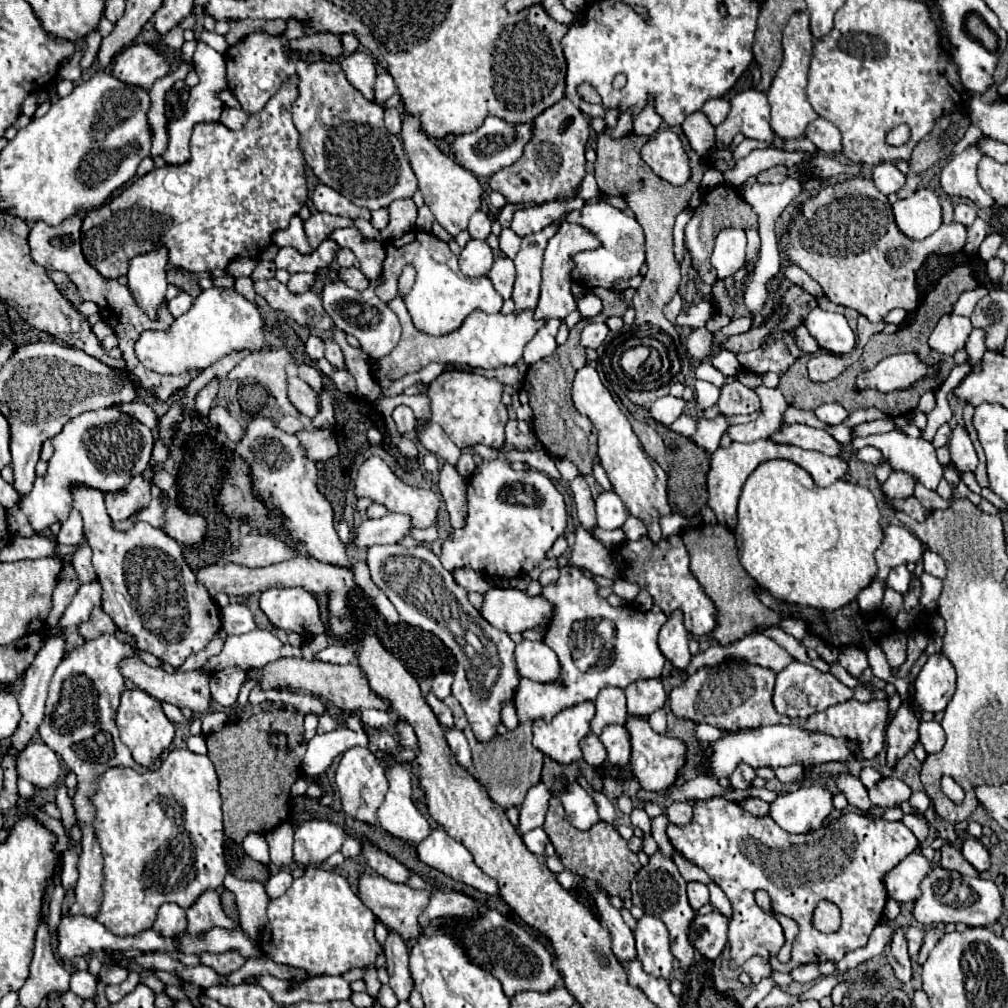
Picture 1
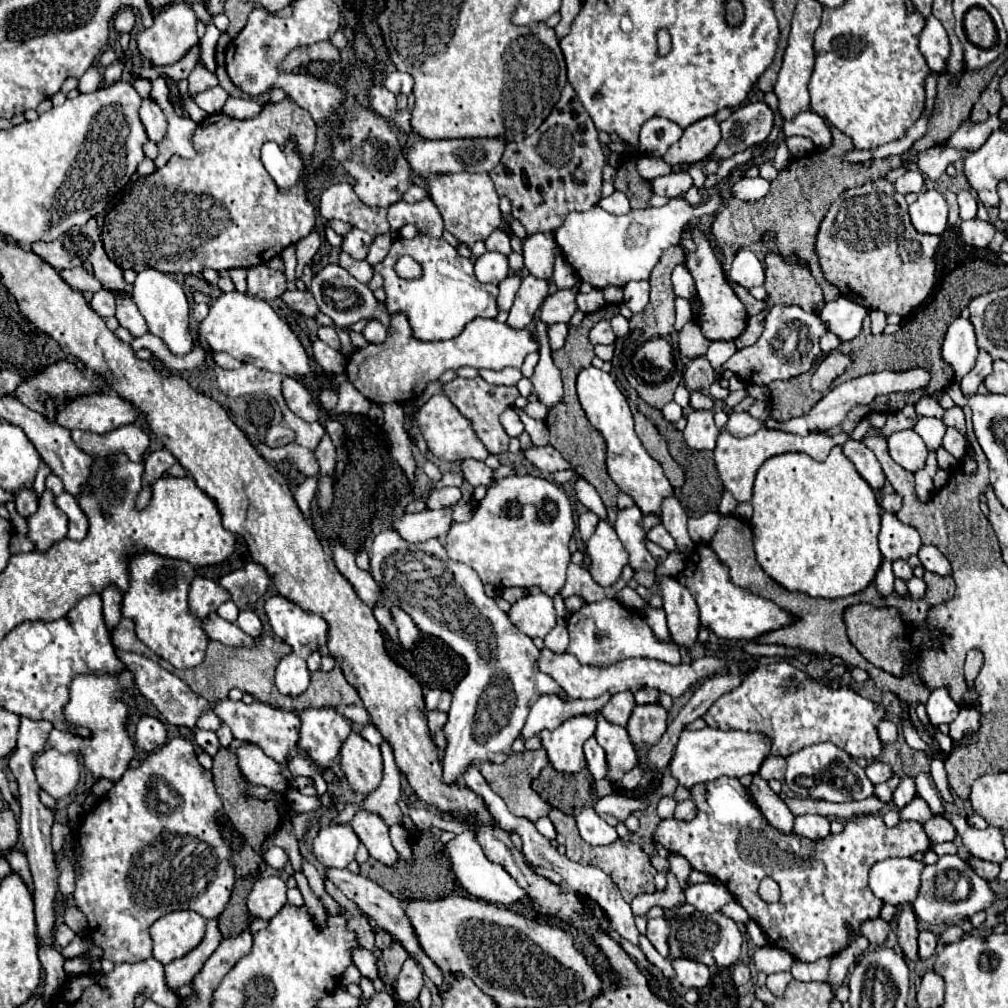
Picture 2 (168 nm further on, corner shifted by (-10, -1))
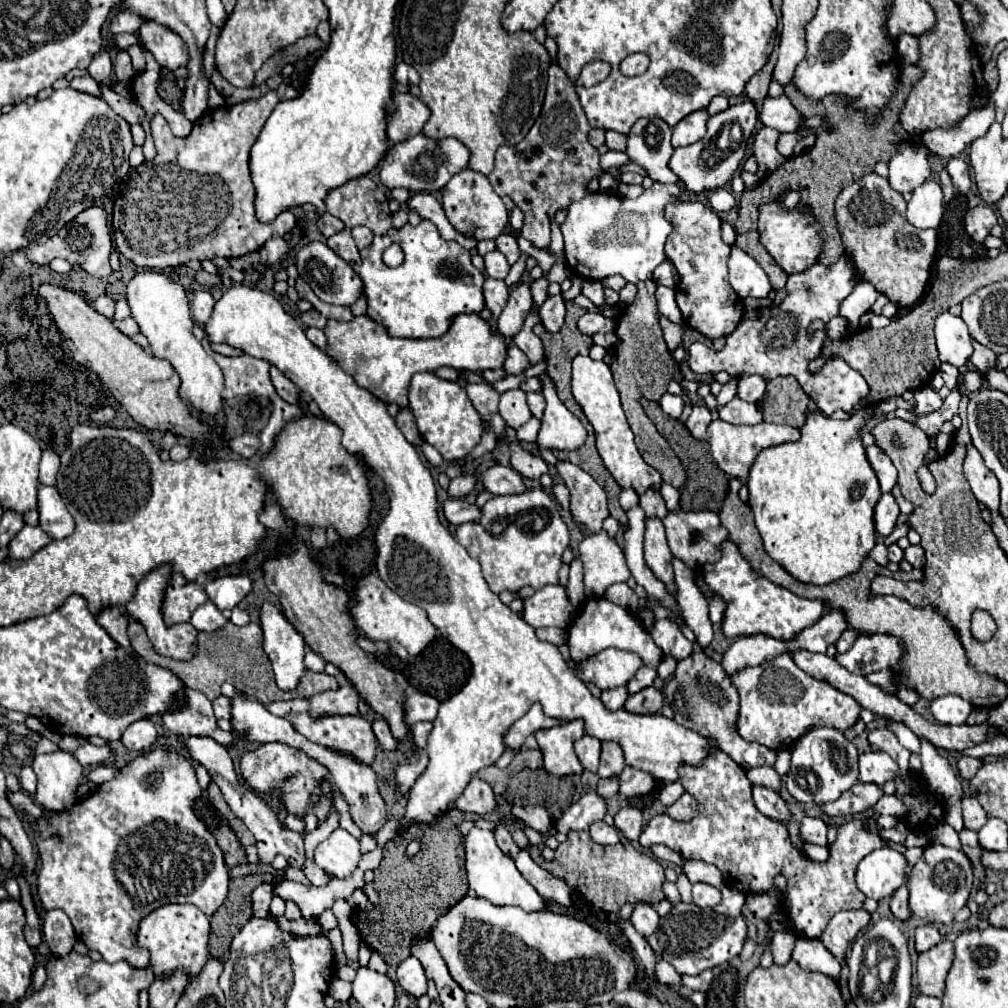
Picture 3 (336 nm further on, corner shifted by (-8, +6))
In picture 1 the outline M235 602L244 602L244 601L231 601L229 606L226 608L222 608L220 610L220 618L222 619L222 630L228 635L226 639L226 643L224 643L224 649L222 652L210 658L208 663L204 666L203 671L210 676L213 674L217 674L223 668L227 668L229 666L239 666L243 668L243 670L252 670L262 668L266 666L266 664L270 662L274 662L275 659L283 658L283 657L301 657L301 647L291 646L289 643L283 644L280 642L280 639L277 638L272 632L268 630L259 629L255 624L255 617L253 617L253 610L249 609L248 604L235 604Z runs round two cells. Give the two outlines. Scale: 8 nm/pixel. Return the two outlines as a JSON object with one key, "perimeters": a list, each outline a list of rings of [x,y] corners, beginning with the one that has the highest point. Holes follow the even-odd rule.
{"perimeters":[[[[231,601],[229,606],[222,608],[220,610],[220,618],[222,619],[222,630],[227,635],[240,635],[246,634],[251,630],[256,629],[255,617],[253,617],[253,610],[249,609],[248,604],[235,604],[235,602],[244,602],[244,601]]],[[[258,627],[246,634],[228,635],[225,642],[222,652],[210,658],[208,663],[204,666],[203,671],[206,672],[206,674],[210,676],[217,674],[217,672],[229,666],[239,666],[247,671],[262,668],[278,658],[301,657],[301,647],[291,646],[289,643],[283,644],[272,632],[259,629]]]]}

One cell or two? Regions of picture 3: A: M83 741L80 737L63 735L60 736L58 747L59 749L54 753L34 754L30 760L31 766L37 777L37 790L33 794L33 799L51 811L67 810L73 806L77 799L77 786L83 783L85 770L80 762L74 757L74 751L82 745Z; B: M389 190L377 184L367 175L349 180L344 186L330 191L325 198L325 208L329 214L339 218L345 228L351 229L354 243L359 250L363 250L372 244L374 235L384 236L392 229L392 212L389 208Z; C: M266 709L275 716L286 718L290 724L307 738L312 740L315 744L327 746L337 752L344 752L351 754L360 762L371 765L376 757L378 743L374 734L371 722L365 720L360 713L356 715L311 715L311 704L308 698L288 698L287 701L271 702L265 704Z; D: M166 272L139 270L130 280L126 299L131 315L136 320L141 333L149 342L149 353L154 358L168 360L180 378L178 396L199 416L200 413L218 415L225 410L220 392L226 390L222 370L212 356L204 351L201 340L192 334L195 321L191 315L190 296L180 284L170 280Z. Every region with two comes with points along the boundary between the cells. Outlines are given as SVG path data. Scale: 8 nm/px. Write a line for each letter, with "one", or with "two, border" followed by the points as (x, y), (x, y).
A: one
B: two, border (351, 229), (358, 225), (365, 225), (374, 234)
C: one
D: one

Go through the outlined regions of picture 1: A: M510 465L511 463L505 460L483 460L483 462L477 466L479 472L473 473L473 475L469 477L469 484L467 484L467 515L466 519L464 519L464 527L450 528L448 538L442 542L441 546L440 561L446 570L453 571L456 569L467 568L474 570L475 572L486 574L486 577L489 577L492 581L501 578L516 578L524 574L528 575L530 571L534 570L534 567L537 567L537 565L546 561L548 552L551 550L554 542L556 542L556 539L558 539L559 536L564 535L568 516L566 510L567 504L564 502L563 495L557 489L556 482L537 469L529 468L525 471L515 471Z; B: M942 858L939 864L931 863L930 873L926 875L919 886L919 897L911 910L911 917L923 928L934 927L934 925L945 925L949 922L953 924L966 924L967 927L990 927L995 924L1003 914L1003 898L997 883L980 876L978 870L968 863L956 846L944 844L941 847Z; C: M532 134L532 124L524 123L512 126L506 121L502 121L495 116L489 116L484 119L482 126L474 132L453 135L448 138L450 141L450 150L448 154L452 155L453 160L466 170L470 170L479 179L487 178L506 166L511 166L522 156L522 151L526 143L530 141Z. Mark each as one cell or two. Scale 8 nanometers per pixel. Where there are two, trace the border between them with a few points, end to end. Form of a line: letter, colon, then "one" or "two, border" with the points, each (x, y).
A: one
B: two, border (938, 864), (948, 869), (954, 869), (964, 875), (979, 876)
C: one

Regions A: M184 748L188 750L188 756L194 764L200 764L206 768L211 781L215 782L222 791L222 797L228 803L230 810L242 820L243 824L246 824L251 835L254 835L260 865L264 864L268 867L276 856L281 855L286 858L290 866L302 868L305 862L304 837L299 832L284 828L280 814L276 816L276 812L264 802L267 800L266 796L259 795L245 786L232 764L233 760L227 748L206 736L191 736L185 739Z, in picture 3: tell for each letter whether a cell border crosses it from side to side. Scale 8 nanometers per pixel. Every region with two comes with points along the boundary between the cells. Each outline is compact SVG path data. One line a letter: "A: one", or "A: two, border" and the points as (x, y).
A: one

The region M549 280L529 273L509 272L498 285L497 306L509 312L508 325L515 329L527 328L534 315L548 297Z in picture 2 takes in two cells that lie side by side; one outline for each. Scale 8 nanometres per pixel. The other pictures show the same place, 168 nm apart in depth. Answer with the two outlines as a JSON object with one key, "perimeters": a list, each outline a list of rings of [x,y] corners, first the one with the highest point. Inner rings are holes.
{"perimeters":[[[[510,271],[509,275],[503,281],[500,281],[498,285],[497,306],[501,311],[510,311],[522,279],[522,273]]],[[[524,273],[514,304],[509,311],[508,325],[515,327],[515,329],[522,329],[534,322],[536,311],[540,309],[548,297],[548,286],[549,280]]]]}

